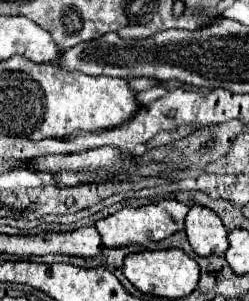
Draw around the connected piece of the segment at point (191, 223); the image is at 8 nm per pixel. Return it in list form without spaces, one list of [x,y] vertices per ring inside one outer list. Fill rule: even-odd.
[[[194,205],[186,215],[186,235],[196,255],[224,255],[228,249],[228,231],[216,213]]]

